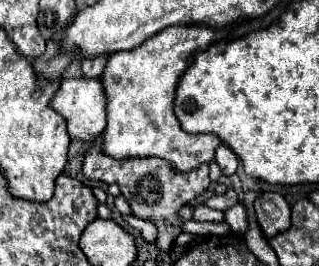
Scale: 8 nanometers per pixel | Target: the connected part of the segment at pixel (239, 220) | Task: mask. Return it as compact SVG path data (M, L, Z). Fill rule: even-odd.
M238 203L232 208L224 211L225 222L230 226L231 231L238 235L244 235L248 224L245 208Z

